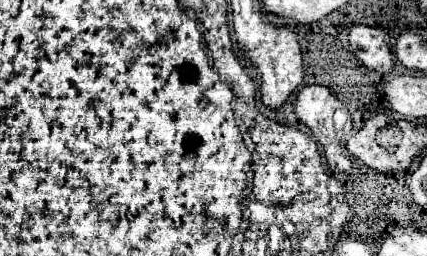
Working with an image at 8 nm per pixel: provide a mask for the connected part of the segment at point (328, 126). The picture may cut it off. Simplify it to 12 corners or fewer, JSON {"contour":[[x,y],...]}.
{"contour":[[302,86],[296,114],[322,144],[328,166],[346,172],[342,148],[352,116],[326,86]]}

